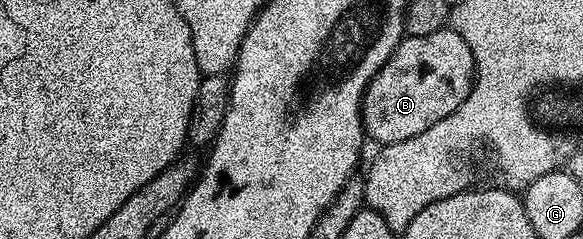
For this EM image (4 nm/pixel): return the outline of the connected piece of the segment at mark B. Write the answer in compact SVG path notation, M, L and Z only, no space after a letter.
M447 26L436 30L436 34L423 36L406 36L396 46L392 58L384 62L384 66L372 78L372 82L362 95L362 127L365 135L375 140L375 145L404 142L404 138L416 138L416 134L424 134L428 126L436 126L440 118L448 118L452 110L456 110L468 98L470 87L474 85L476 69L472 50L468 50L468 42L460 38L453 28Z

